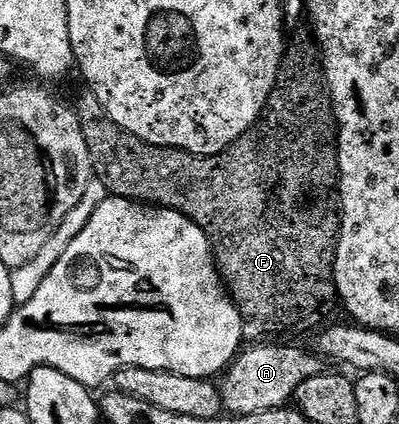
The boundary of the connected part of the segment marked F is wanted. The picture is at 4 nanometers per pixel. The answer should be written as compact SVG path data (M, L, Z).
M294 33L288 39L277 73L277 85L256 127L218 154L189 154L174 146L152 146L104 117L96 94L86 92L75 101L94 175L100 178L112 197L174 210L205 230L221 280L241 314L241 337L249 344L281 340L284 334L316 331L329 305L337 298L337 286L333 283L337 240L341 236L337 118L333 115L333 102L325 83L321 48L312 33L301 33Z

